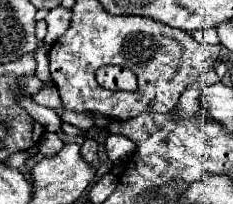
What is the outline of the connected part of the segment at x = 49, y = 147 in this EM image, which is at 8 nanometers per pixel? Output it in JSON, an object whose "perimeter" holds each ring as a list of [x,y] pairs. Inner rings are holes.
{"perimeter":[[[45,133],[45,137],[39,143],[39,151],[49,157],[49,155],[57,153],[57,149],[61,149],[61,145],[63,145],[63,141],[59,139],[57,133]]]}

